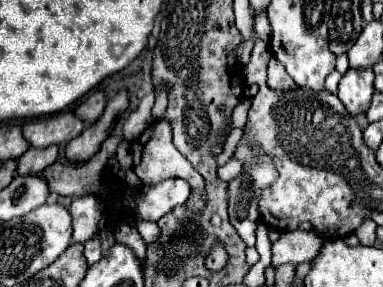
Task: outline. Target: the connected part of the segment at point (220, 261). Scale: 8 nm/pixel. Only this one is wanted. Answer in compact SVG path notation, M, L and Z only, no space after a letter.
M215 246L215 248L211 250L211 254L207 256L205 266L207 266L209 270L221 270L225 264L227 264L227 252L223 250L223 246Z

